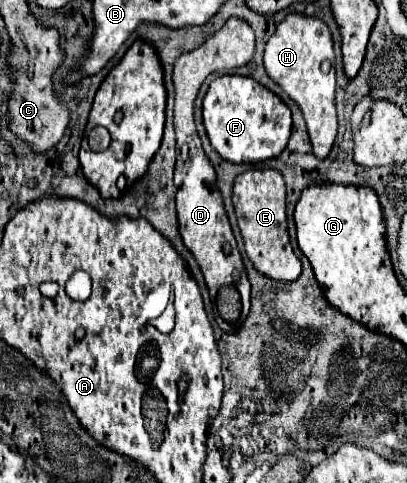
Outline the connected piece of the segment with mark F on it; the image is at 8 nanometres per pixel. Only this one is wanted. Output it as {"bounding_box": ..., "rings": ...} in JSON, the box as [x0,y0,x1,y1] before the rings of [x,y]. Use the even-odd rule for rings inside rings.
{"bounding_box":[202,76,292,162],"rings":[[[220,76],[216,78],[202,104],[204,126],[212,148],[228,162],[262,162],[278,156],[292,132],[292,114],[288,106],[268,88],[248,76]]]}

